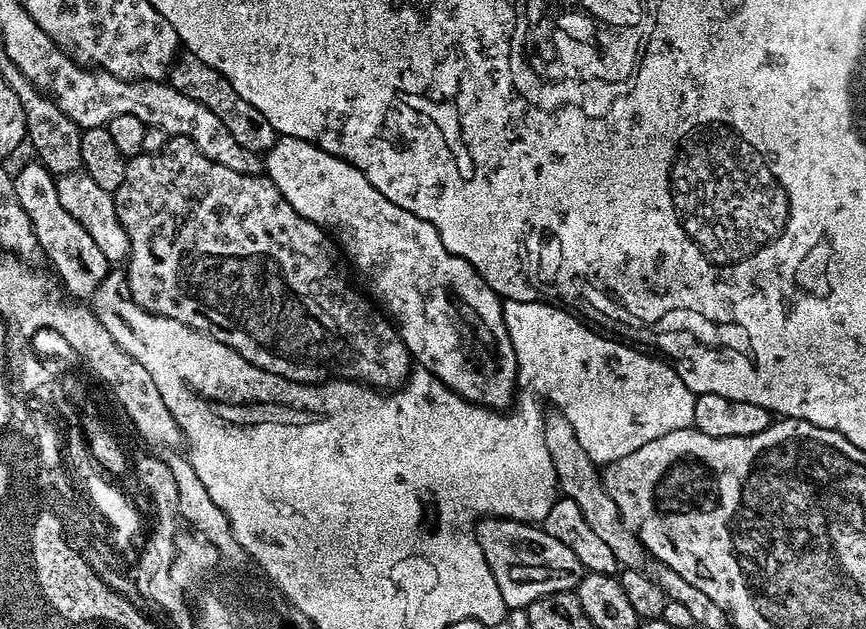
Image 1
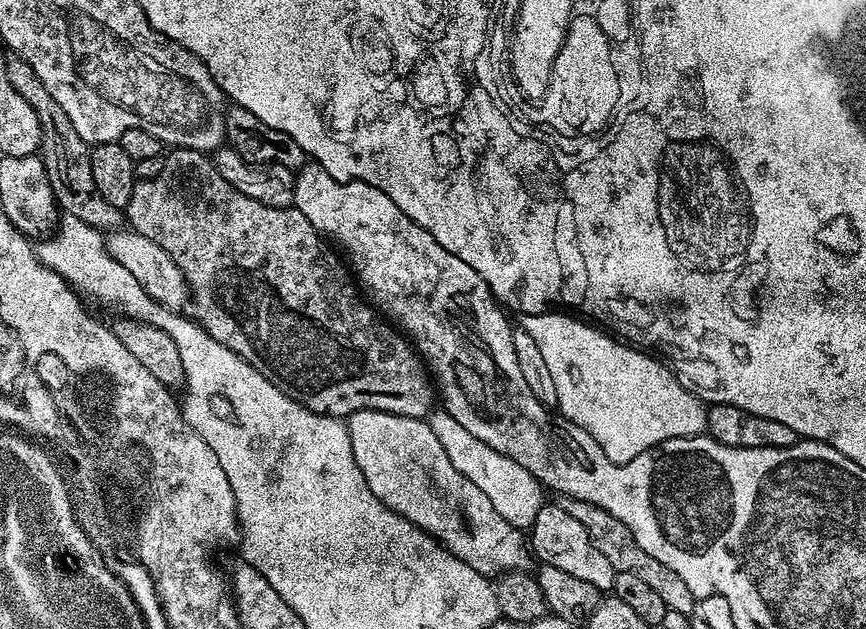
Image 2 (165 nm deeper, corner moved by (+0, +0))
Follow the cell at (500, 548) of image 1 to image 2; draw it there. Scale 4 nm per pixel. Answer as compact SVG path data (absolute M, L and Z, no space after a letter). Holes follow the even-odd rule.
M362 410L347 417L346 423L354 462L358 470L362 470L362 478L366 478L366 486L374 498L378 498L378 502L423 530L478 574L495 578L501 572L519 572L529 567L530 544L525 533L510 526L510 522L506 522L506 518L502 518L502 514L490 506L490 498L486 498L486 494L482 494L482 490L478 490L478 486L466 478L466 474L454 470L454 462L450 462L450 457L442 450L442 442L427 419L411 420L409 416L399 416L393 412Z

